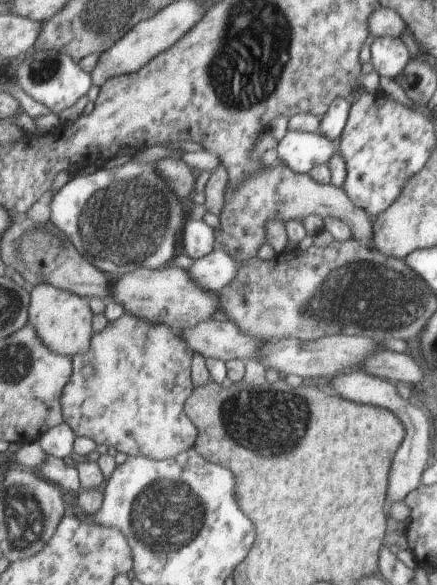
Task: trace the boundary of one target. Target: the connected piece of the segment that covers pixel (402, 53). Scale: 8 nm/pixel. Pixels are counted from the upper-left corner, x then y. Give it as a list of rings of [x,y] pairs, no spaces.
[[[379,37],[371,45],[371,63],[380,77],[386,76],[387,79],[398,77],[411,59],[409,49],[401,38]]]

